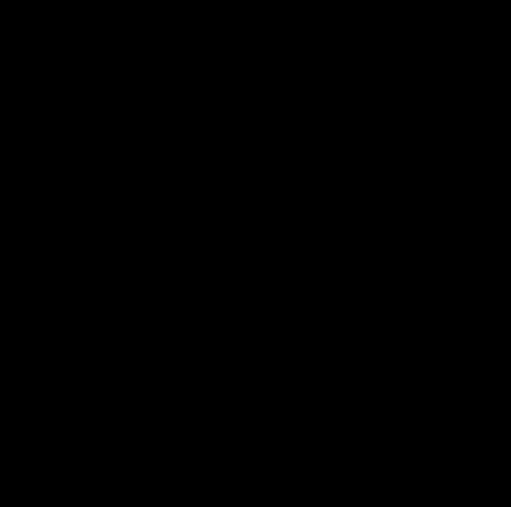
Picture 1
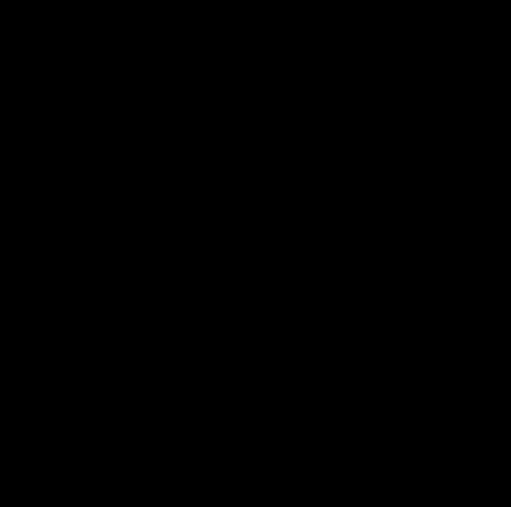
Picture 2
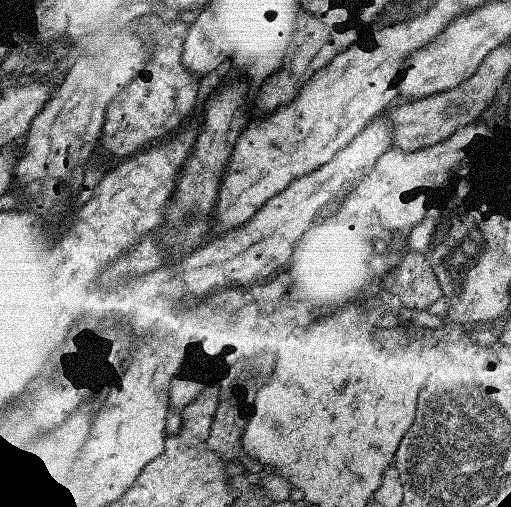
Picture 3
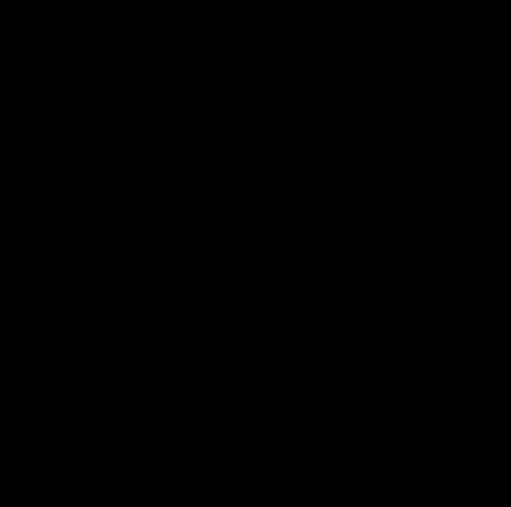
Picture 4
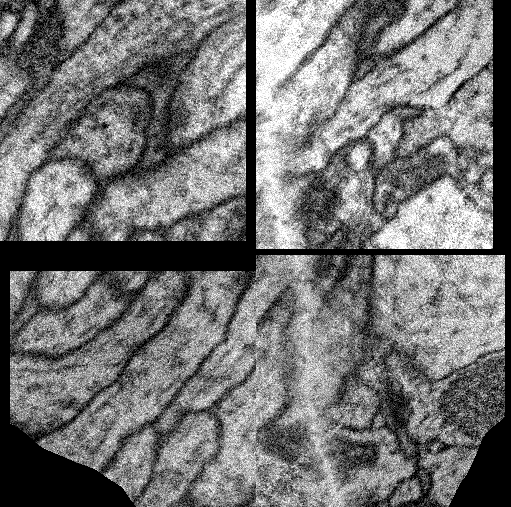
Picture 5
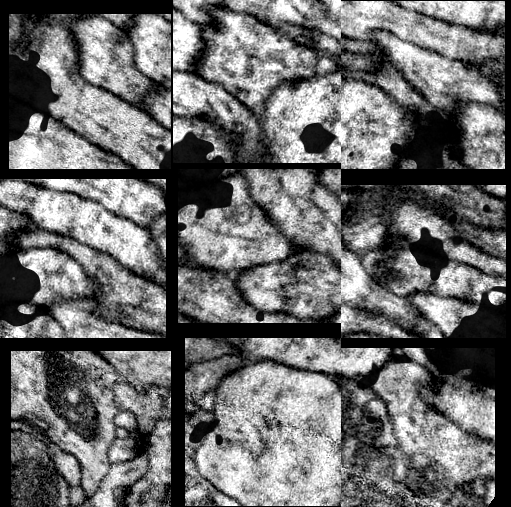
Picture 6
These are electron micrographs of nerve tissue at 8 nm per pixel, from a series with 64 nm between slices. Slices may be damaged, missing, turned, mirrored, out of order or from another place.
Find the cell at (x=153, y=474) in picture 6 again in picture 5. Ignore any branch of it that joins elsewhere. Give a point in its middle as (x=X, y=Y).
(x=495, y=400)

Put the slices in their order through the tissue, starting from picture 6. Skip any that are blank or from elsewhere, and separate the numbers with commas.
6, 5, 3

